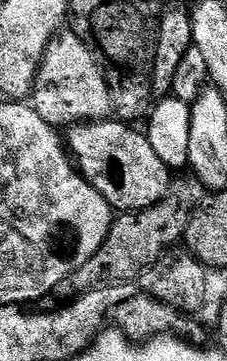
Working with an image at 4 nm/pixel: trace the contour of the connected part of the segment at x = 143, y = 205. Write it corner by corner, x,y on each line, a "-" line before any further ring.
82,121
69,128
68,150
83,177
118,213
147,211
165,198
171,188
172,172
156,157
149,138
115,121

